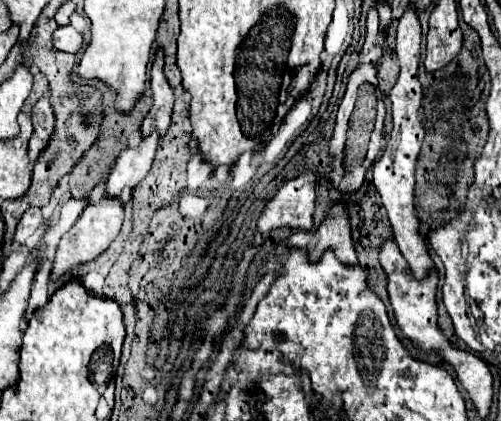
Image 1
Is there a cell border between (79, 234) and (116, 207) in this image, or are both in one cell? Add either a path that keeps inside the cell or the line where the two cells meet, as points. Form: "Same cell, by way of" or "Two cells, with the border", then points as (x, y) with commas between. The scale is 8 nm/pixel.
Same cell, by way of (106, 215)

